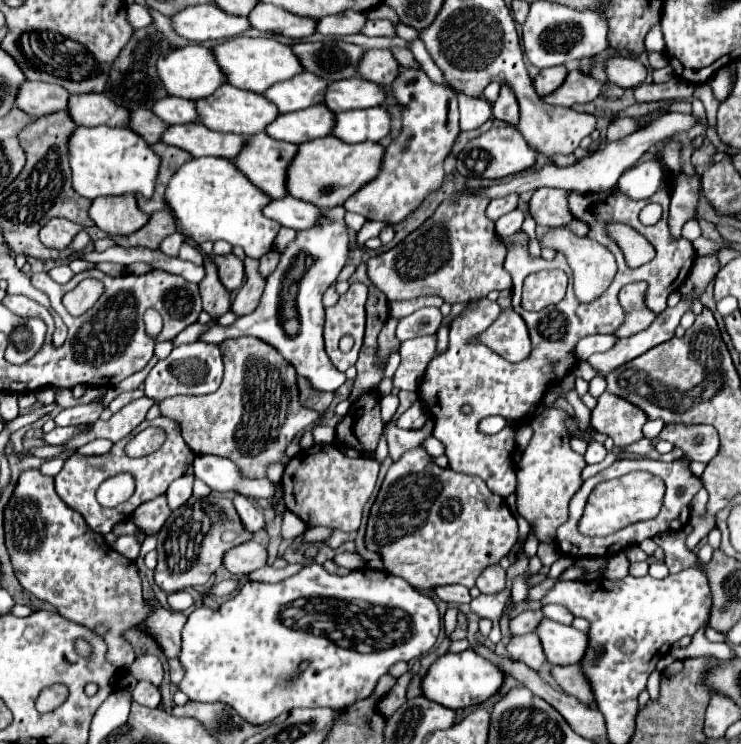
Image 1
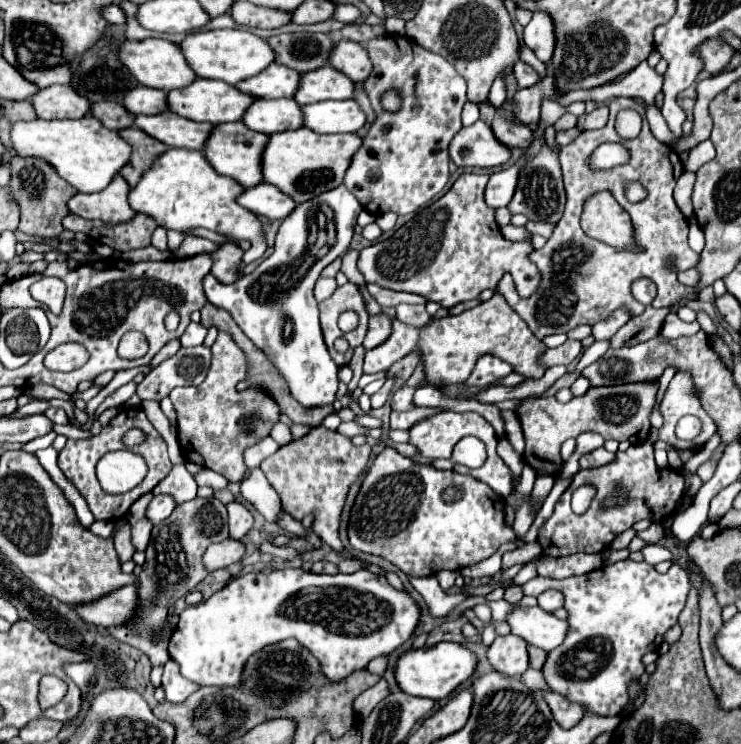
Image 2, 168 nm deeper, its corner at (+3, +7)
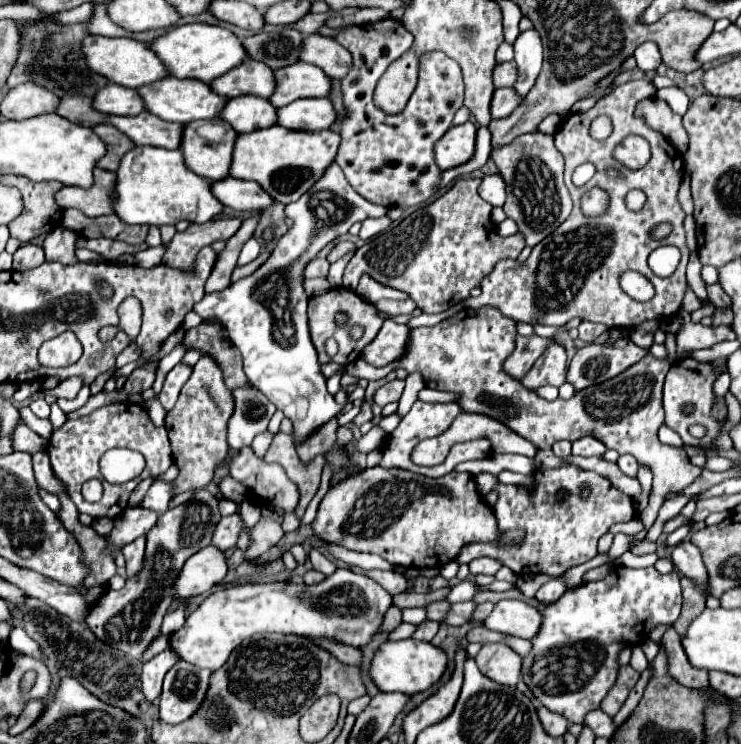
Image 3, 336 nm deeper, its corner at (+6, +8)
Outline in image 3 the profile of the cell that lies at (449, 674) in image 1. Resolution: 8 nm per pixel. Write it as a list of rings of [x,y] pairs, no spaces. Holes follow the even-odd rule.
[[[400,640],[400,642],[384,642],[370,664],[370,680],[378,686],[380,692],[402,692],[402,694],[416,694],[428,690],[436,684],[446,670],[446,654],[444,650],[432,646],[430,642],[418,640]]]

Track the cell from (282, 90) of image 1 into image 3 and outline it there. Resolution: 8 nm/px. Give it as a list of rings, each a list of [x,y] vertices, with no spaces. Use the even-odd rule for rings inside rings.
[[[246,60],[238,64],[234,70],[212,80],[210,88],[216,94],[228,96],[228,98],[242,96],[242,94],[268,98],[268,94],[272,94],[274,90],[272,70],[268,70],[268,66],[260,66],[260,62]]]

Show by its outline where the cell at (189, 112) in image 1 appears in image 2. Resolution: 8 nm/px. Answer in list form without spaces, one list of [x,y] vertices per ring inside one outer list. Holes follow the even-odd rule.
[[[137,87],[129,91],[123,105],[133,115],[157,115],[169,109],[167,91],[159,91],[151,87]]]

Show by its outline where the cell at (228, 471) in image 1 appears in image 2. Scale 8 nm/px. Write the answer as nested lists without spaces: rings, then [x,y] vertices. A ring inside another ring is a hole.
[[[261,469],[251,471],[251,485],[245,485],[245,499],[267,519],[275,521],[281,511],[281,499]]]

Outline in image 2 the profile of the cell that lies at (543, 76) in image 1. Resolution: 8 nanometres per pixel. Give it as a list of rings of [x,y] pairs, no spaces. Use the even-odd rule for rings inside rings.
[[[519,61],[515,65],[515,77],[517,77],[519,87],[531,87],[531,85],[535,85],[539,81],[539,73],[531,65],[527,65],[523,61]]]

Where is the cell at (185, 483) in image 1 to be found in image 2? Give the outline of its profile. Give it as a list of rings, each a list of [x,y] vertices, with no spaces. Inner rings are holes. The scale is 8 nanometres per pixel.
[[[155,495],[153,501],[149,503],[147,509],[147,517],[153,525],[161,523],[163,519],[167,519],[171,515],[171,511],[175,509],[175,499],[171,495]]]

